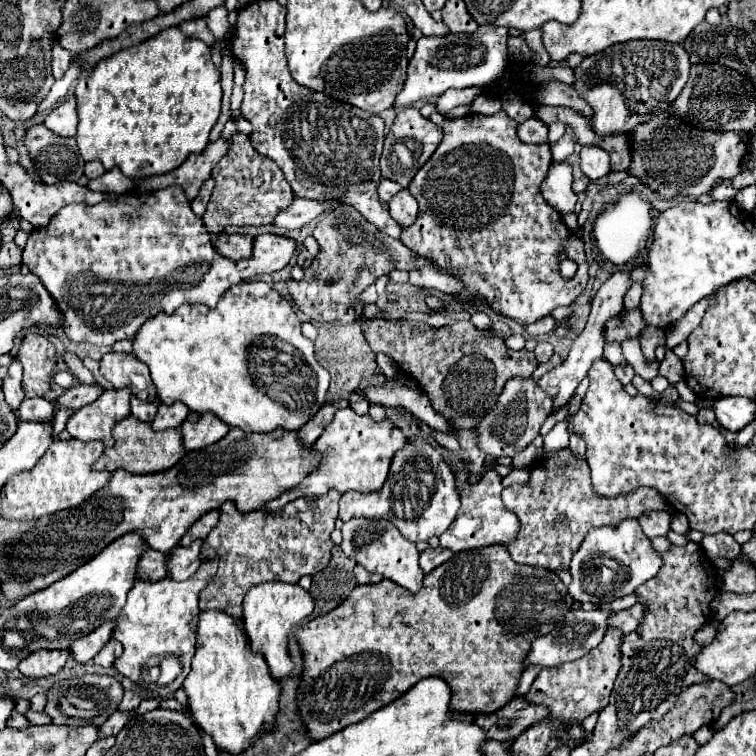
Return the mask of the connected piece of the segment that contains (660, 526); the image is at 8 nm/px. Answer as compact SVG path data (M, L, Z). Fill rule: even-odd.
M664 509L662 511L648 511L638 521L642 525L642 531L652 539L652 537L658 537L658 535L666 535L670 531L672 515Z

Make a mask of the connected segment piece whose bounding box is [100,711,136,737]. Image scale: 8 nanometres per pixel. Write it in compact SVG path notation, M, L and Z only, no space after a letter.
M116 711L114 715L108 717L108 721L104 725L100 725L100 737L108 737L108 735L118 735L120 729L134 719L136 711Z

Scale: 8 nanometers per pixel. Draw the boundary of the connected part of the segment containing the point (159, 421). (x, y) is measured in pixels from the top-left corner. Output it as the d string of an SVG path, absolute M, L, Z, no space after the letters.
M176 401L172 405L162 403L158 413L156 413L156 419L152 421L152 427L156 431L164 431L164 429L170 429L170 427L178 429L184 423L184 419L188 417L188 413L190 413L190 409L180 401Z

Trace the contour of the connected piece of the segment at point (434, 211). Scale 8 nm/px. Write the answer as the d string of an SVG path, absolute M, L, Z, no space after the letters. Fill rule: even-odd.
M498 111L490 117L470 113L458 119L446 119L440 113L432 113L430 121L442 127L444 137L408 187L418 201L420 215L412 227L402 231L400 239L404 245L416 251L416 255L428 257L440 267L464 275L466 293L456 295L456 301L466 301L468 297L484 299L494 311L512 317L522 325L548 315L554 307L570 305L588 283L588 263L582 239L568 231L562 215L552 209L540 193L540 185L552 165L550 145L522 143L518 137L518 123L508 119L504 111ZM560 249L566 249L568 257L578 265L578 271L572 279L564 279L558 271Z

